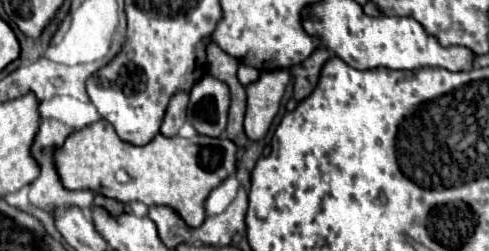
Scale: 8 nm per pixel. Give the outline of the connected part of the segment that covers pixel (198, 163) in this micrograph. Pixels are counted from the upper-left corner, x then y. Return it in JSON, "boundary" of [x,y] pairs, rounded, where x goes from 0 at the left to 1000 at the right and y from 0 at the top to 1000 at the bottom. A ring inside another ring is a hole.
{"boundary":[[[200,478],[200,486],[184,494],[184,502],[176,502],[172,518],[151,526],[147,542],[139,542],[131,582],[115,598],[110,637],[115,637],[119,693],[127,709],[127,733],[139,757],[180,749],[180,757],[192,757],[192,765],[213,773],[221,789],[237,789],[237,797],[245,797],[254,813],[282,797],[282,805],[294,805],[303,821],[315,821],[315,813],[352,821],[380,876],[384,900],[401,908],[421,869],[417,797],[425,789],[429,757],[438,757],[458,709],[466,709],[483,677],[483,614],[487,614],[487,582],[474,558],[466,558],[466,550],[429,550],[429,542],[413,542],[413,534],[401,534],[393,550],[368,550],[368,542],[339,550],[339,542],[323,534],[303,574],[274,582],[266,566],[254,566],[237,534],[233,502],[221,478]],[[241,677],[262,685],[266,717],[254,725],[254,733],[241,725],[237,717]]]}

